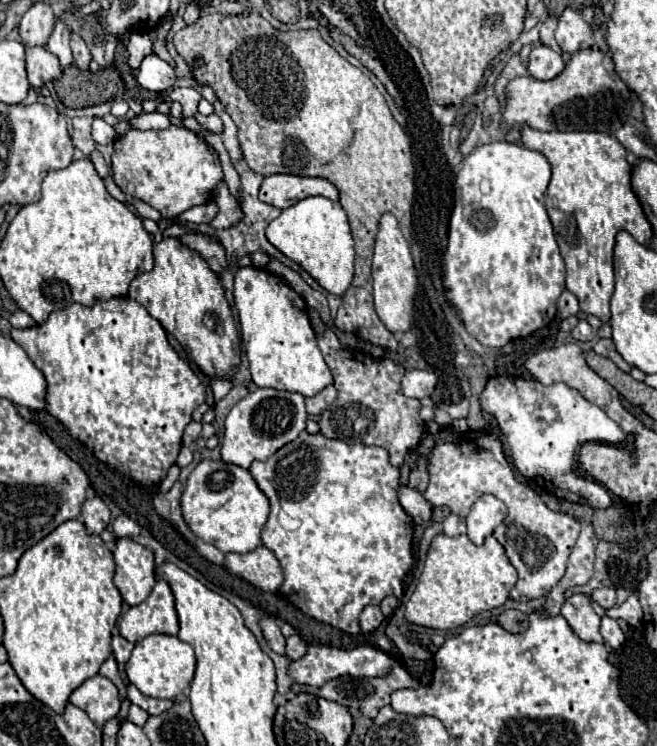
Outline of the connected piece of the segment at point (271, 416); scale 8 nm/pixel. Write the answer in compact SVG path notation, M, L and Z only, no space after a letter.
M251 388L225 418L225 432L221 442L221 460L241 468L249 468L253 460L265 462L281 446L295 440L305 430L307 412L301 394L279 392L273 388Z

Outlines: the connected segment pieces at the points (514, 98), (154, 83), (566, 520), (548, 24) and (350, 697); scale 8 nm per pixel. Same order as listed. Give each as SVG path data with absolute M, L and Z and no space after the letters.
M585 48L573 54L565 70L547 82L533 76L521 76L507 84L507 106L503 118L507 124L529 124L535 130L619 130L631 110L631 90L617 76L611 56L601 48Z
M149 54L143 58L137 72L137 82L143 88L158 93L165 92L175 84L175 80L177 80L175 70L157 54Z
M485 434L485 442L483 436L479 436L471 442L443 442L433 448L429 458L429 486L423 492L433 506L447 506L453 514L465 518L471 510L471 504L483 492L497 496L507 506L507 516L497 526L495 538L507 550L511 564L519 572L511 598L525 602L547 596L565 574L567 558L579 536L581 524L569 514L549 510L529 486L523 486L515 478L505 458L503 440L499 434Z
M547 18L541 22L539 26L539 32L541 32L541 42L549 48L553 48L555 52L561 52L559 44L555 42L555 28L557 28L557 20L555 18Z
M395 662L393 668L389 670L389 674L385 676L377 676L377 678L335 678L335 680L329 680L327 684L323 684L321 688L313 688L313 686L305 686L305 684L297 684L293 682L291 684L291 692L293 694L299 694L299 692L309 692L309 694L315 694L315 696L321 696L325 700L333 700L337 704L343 704L347 708L357 708L363 716L367 718L375 718L377 712L389 704L389 696L395 692L395 690L401 690L401 688L415 688L419 686L419 682L399 664Z

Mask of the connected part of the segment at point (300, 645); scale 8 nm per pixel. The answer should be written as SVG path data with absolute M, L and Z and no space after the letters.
M289 636L287 638L287 656L291 660L299 660L307 652L307 642L301 636Z

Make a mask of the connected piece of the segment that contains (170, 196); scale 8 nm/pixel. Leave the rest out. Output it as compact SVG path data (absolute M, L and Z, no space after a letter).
M169 126L165 130L129 130L115 142L113 152L113 180L115 184L129 196L135 196L155 210L159 210L165 218L173 218L189 210L191 206L199 206L211 200L211 192L219 180L223 180L223 170L217 158L217 152L211 152L207 144L197 138L191 130Z

